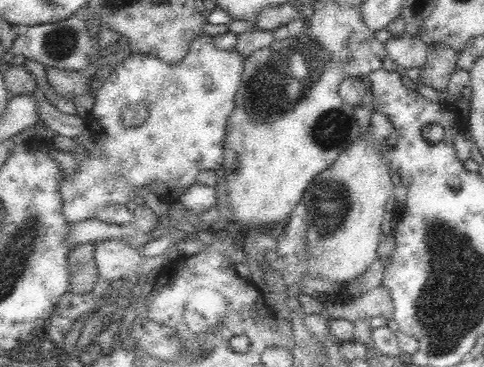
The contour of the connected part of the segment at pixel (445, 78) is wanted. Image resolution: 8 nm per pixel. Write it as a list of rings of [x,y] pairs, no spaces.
[[[427,45],[427,57],[420,67],[418,82],[445,91],[450,77],[457,69],[459,52],[446,45]]]

